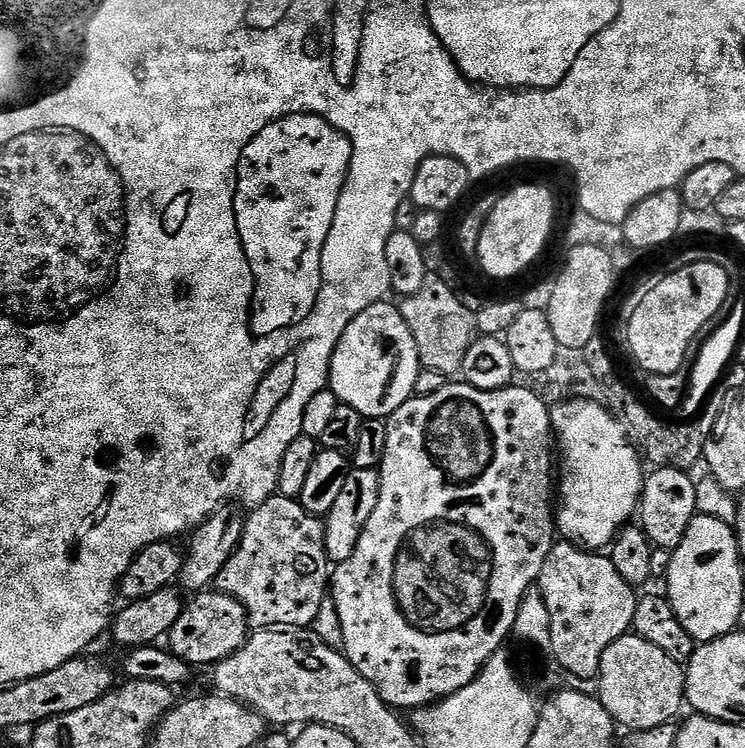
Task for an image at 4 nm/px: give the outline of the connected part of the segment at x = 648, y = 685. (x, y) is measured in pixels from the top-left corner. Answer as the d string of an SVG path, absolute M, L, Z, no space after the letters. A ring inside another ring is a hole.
M629 634L618 638L602 654L602 666L598 677L598 699L612 715L621 729L641 732L654 726L673 723L686 704L684 694L685 669L674 658L668 657L658 646L646 642L646 638Z

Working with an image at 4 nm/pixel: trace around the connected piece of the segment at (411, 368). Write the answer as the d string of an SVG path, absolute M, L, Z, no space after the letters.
M388 303L362 310L362 314L346 326L346 334L342 334L334 350L332 369L328 372L328 388L336 399L369 420L384 420L392 416L398 406L411 400L422 370L410 326L406 326L399 307Z

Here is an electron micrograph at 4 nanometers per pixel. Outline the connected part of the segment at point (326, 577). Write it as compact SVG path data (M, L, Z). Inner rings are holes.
M279 494L247 513L244 532L233 556L222 566L215 591L234 598L248 614L249 625L256 630L304 630L318 618L318 610L330 592L330 561L324 549L324 522L311 516L299 500Z

